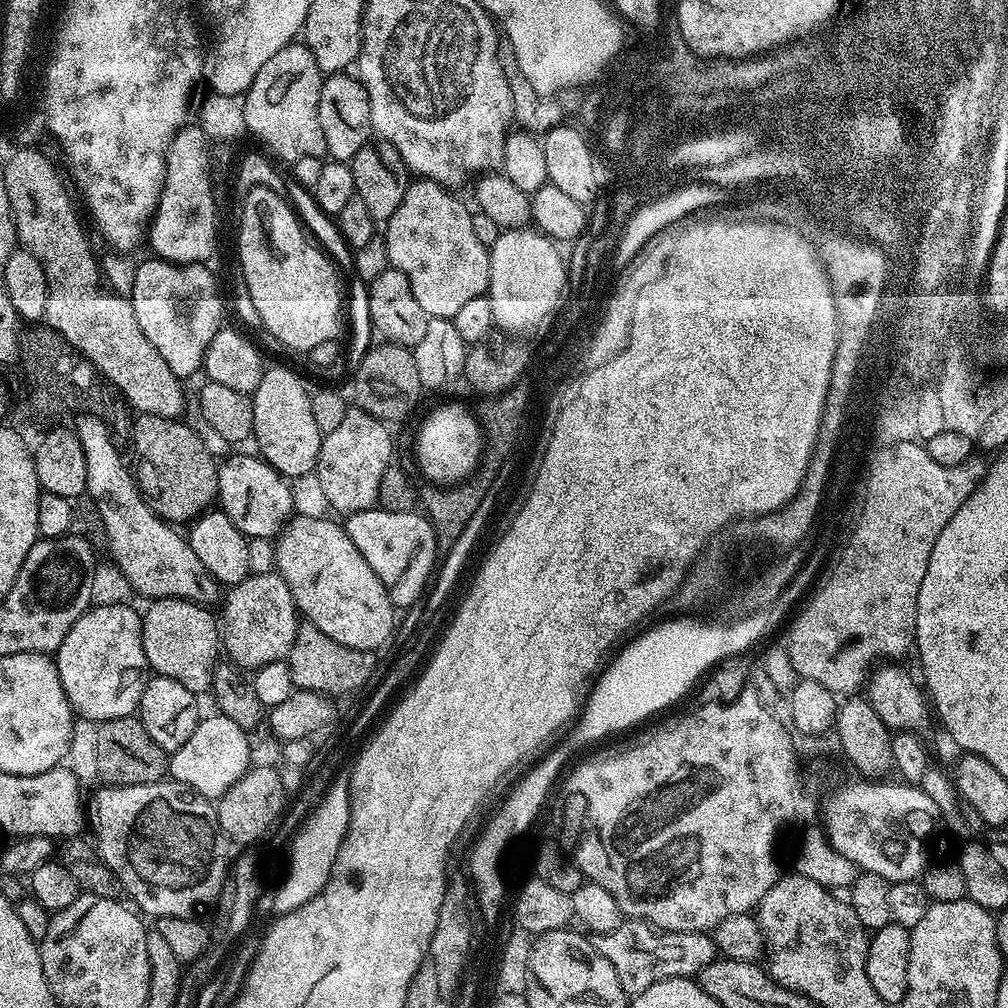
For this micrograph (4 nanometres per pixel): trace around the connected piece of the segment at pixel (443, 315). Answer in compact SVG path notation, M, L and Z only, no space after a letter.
M413 179L382 232L389 265L410 278L422 310L438 320L451 320L466 302L485 295L490 282L490 249L478 242L472 212L456 196L432 180Z

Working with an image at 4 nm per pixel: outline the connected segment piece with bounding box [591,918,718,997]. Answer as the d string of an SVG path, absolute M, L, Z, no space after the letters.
M625 919L618 930L607 932L601 936L593 935L591 937L592 945L614 966L618 978L622 982L622 990L627 992L629 997L642 994L650 986L654 986L656 980L665 980L666 978L678 978L686 976L689 978L699 977L700 971L706 966L710 966L712 960L717 959L718 949L716 941L708 932L662 932L652 927L651 924L644 923L643 920Z

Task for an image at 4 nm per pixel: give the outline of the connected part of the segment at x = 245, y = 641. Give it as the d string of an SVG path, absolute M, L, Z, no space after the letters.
M271 570L266 573L251 573L242 582L231 585L223 593L224 620L222 616L222 648L227 659L241 670L255 670L270 662L287 660L290 646L294 646L298 627L298 609L286 582L279 572Z

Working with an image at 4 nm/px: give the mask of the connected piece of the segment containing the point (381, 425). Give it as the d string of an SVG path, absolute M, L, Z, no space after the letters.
M352 406L337 428L323 433L315 474L333 513L351 514L377 507L382 474L386 474L393 463L392 436L387 426L383 419L376 419Z

